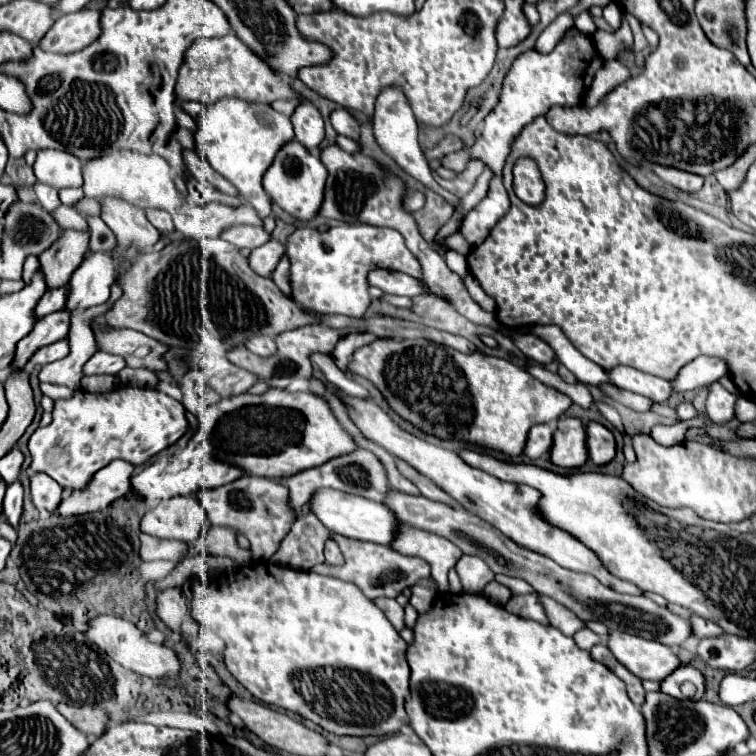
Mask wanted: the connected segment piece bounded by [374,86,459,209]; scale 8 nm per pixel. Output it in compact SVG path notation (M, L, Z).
M398 86L392 88L384 88L380 92L380 96L376 98L376 112L374 112L374 136L378 140L378 144L382 146L382 150L394 158L410 176L414 176L416 180L420 180L424 186L432 190L436 190L438 194L447 198L450 204L457 208L459 199L452 193L442 190L434 178L430 176L430 168L428 168L428 160L424 158L420 146L418 146L418 122L414 118L414 112L404 96L404 92Z

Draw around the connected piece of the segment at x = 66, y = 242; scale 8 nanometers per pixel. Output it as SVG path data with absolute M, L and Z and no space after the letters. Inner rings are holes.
M62 230L60 238L40 254L40 268L46 276L48 288L60 288L60 284L68 284L70 276L84 260L88 242L88 230Z

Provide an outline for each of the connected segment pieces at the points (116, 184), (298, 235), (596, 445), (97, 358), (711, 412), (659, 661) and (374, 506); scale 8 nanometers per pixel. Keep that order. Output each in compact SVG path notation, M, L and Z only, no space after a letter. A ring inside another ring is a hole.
M116 152L114 156L102 156L98 160L84 162L84 186L86 198L102 198L102 196L122 196L122 200L138 206L138 208L160 208L170 212L172 218L184 206L184 194L178 192L170 164L156 154L138 156L136 152Z
M342 224L320 232L316 228L302 226L290 234L286 246L276 238L270 238L264 246L252 250L250 266L256 270L256 274L270 276L286 252L291 262L290 280L291 286L294 286L294 298L302 306L312 308L320 314L344 314L352 318L362 318L370 306L368 272L376 268L402 270L424 286L424 276L418 258L406 248L402 234L392 228Z
M588 422L588 452L594 464L608 464L616 456L614 434L598 422Z
M98 350L86 364L84 364L84 376L94 376L94 374L118 374L122 368L126 366L126 362L120 356L114 354L106 354L102 350Z
M714 382L710 386L710 394L706 400L706 414L710 420L714 420L716 424L724 424L728 420L734 418L734 402L736 396L730 394L722 384Z
M610 630L606 646L640 680L662 682L670 672L674 672L674 668L680 666L672 648L628 632Z
M320 488L310 496L308 506L310 506L310 512L330 530L330 534L342 534L346 538L366 540L376 544L390 544L394 540L394 530L398 522L396 514L378 502L366 500L362 496L338 492L332 488Z

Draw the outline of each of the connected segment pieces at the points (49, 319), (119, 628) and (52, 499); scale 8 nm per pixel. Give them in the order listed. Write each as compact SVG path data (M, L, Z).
M58 310L58 312L42 316L36 322L34 330L24 340L18 342L16 358L14 358L14 366L12 368L24 368L26 362L28 362L28 358L38 348L66 338L68 330L70 330L70 312L68 310Z
M100 614L96 618L90 620L88 630L86 630L86 638L98 646L102 652L106 652L108 656L112 656L120 666L140 674L140 676L148 676L148 678L164 678L170 672L178 672L180 670L180 660L178 656L162 646L162 644L154 644L148 642L144 638L144 634L128 620L118 618L118 616L108 616L108 614Z
M44 474L32 476L30 490L32 490L32 502L38 510L46 510L54 514L62 502L62 488L58 486L58 482L50 480L50 476Z

